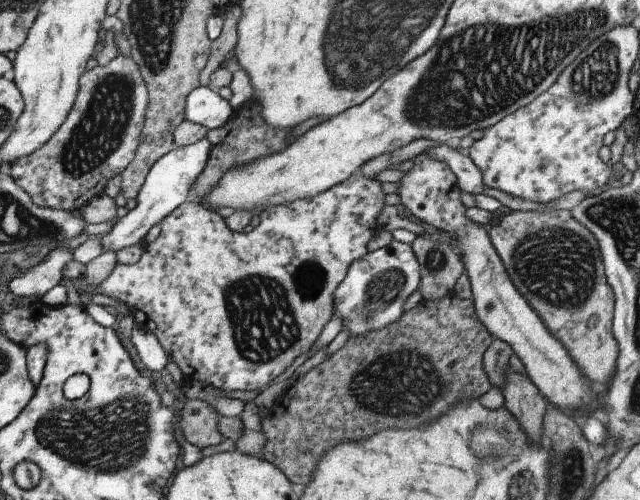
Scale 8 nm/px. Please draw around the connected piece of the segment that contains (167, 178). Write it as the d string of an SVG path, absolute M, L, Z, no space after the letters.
M203 138L201 141L186 147L175 147L160 159L157 159L157 162L153 163L153 166L147 171L145 180L141 183L141 189L135 199L137 202L135 207L127 211L121 219L114 223L105 235L98 236L103 253L105 251L117 253L123 247L142 243L143 238L155 223L162 221L173 212L173 209L187 201L193 181L201 175L205 163L209 159L210 148L209 141Z

